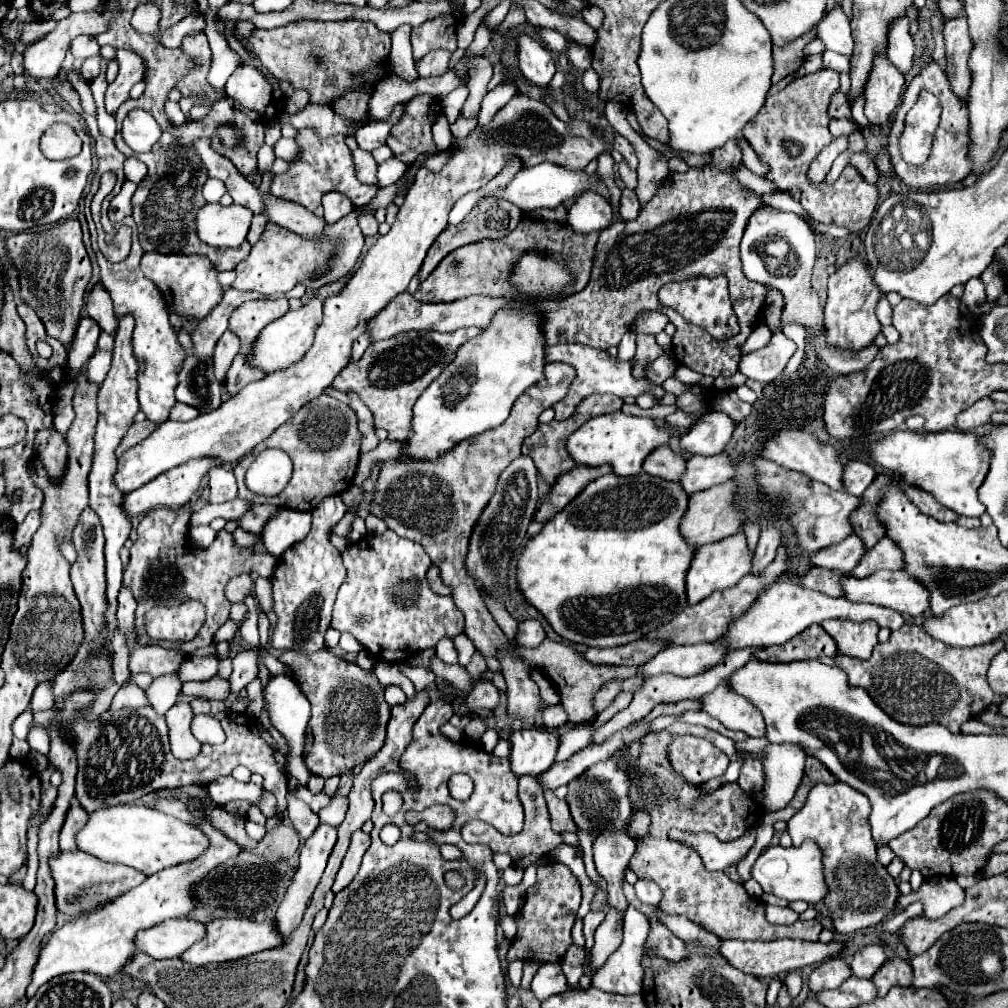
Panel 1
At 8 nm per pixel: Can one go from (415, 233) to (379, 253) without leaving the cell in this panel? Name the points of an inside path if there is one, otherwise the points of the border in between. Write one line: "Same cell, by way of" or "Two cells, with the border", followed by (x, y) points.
Same cell, by way of (397, 242)

